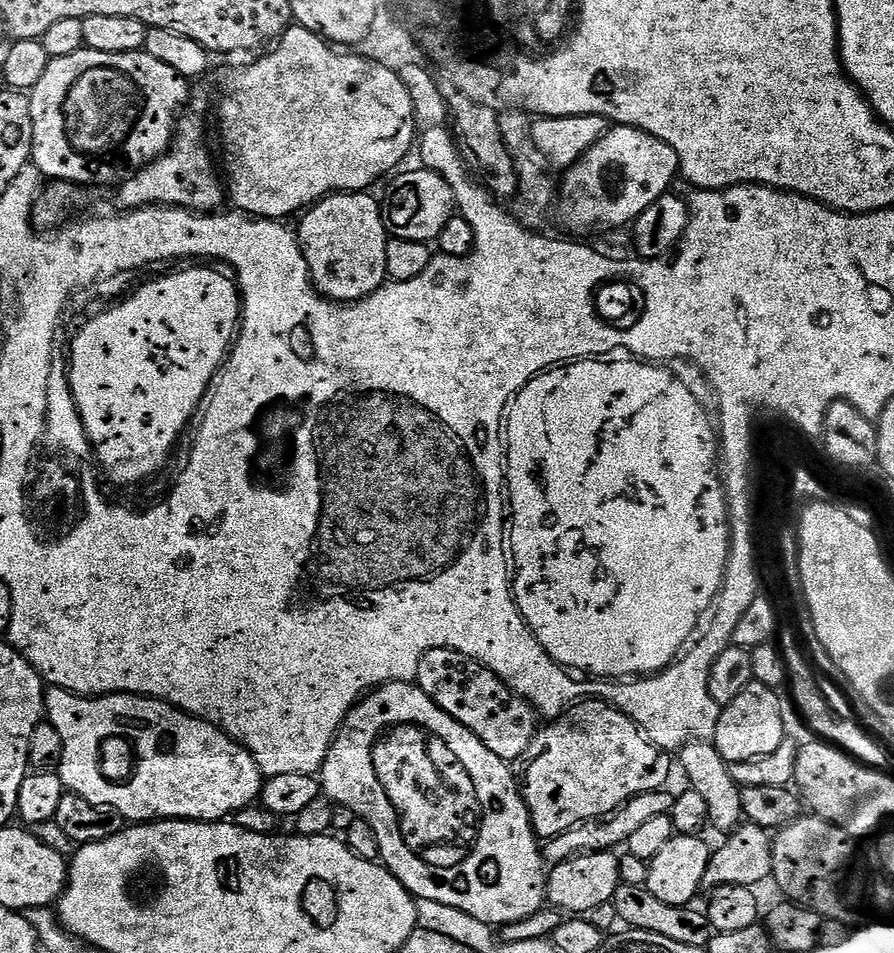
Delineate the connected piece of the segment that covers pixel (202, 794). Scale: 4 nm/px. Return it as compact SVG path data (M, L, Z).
M49 687L44 697L46 720L52 724L61 738L61 754L58 771L65 789L69 793L86 798L86 802L94 802L98 806L110 806L124 815L128 822L151 822L153 820L211 820L224 822L235 812L243 810L247 804L256 804L260 798L260 790L264 787L265 777L260 771L258 762L254 762L252 753L248 752L236 740L230 739L220 728L215 728L209 720L200 720L175 708L167 700L153 700L151 696L135 696L133 692L109 692L107 696L78 696L67 692L65 688Z

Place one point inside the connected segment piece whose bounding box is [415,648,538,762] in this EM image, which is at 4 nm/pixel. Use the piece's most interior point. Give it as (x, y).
(469, 692)

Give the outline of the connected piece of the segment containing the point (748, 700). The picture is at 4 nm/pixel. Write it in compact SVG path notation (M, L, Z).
M753 682L732 702L719 709L714 745L721 758L729 765L758 758L759 755L769 755L786 739L784 708L780 705L780 694L775 688Z

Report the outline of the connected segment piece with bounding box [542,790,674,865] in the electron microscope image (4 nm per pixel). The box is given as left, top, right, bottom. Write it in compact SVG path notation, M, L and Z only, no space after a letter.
M661 790L648 793L640 793L632 796L620 808L617 808L611 815L592 817L589 820L578 822L564 833L549 839L543 845L542 855L549 865L561 864L572 856L578 856L581 852L608 852L627 845L630 834L639 830L650 818L669 815L673 804L673 793L668 790Z

